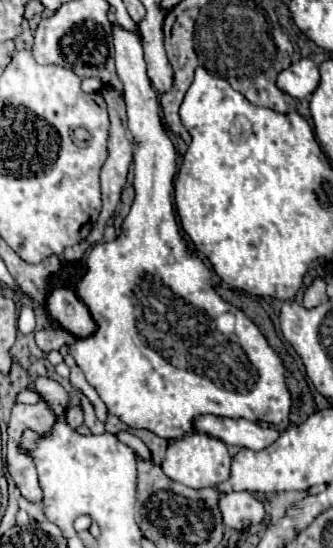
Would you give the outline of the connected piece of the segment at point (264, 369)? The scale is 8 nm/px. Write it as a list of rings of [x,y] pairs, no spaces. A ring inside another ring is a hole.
[[[114,28],[114,48],[116,48],[116,72],[124,84],[124,100],[126,100],[126,108],[128,108],[128,128],[132,132],[132,138],[134,138],[134,190],[136,190],[136,200],[132,204],[132,210],[130,214],[124,218],[122,222],[122,232],[120,236],[114,240],[114,242],[108,242],[108,244],[96,244],[86,260],[88,264],[88,270],[84,274],[84,278],[80,280],[78,288],[76,288],[76,294],[78,298],[88,306],[94,322],[96,322],[96,332],[88,338],[78,338],[76,344],[72,344],[68,348],[68,354],[76,360],[76,364],[82,368],[86,380],[90,386],[96,388],[96,392],[100,394],[100,398],[104,400],[106,408],[110,414],[118,416],[126,426],[130,428],[144,428],[144,430],[150,430],[154,434],[158,434],[160,438],[166,438],[166,440],[176,440],[176,438],[182,438],[186,432],[190,432],[194,428],[194,420],[202,414],[212,414],[212,416],[226,416],[226,418],[246,418],[250,422],[256,422],[256,424],[268,424],[268,426],[274,426],[276,430],[286,430],[288,424],[290,424],[290,408],[292,408],[292,398],[290,398],[290,392],[288,392],[288,386],[286,386],[286,376],[284,376],[284,366],[282,366],[282,360],[280,356],[270,348],[270,344],[266,342],[266,338],[262,336],[262,332],[258,330],[258,326],[238,308],[234,308],[232,304],[224,302],[218,292],[214,290],[214,282],[212,282],[212,272],[208,270],[208,266],[188,250],[186,242],[182,240],[182,234],[178,230],[178,224],[176,224],[176,218],[174,218],[174,208],[172,208],[172,190],[174,190],[174,174],[176,174],[176,148],[172,144],[172,140],[168,138],[166,130],[164,130],[164,124],[162,124],[162,118],[160,118],[160,102],[158,102],[158,92],[152,88],[150,84],[150,78],[146,76],[146,62],[142,58],[142,44],[138,40],[138,36],[134,36],[132,32],[124,30],[124,28]],[[226,312],[232,312],[234,314],[234,334],[236,334],[236,342],[234,342],[234,334],[222,334],[218,328],[216,328],[216,318],[220,314],[226,314]]]

